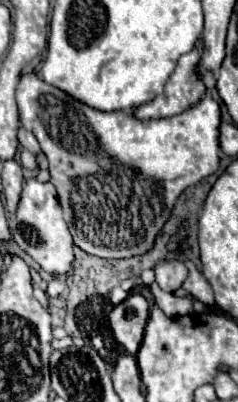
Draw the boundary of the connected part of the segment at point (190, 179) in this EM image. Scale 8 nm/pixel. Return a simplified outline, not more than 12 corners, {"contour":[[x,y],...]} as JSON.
{"contour":[[32,72],[22,126],[74,244],[148,252],[220,164],[220,104],[100,112]]}

